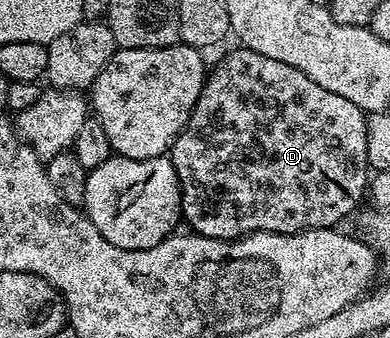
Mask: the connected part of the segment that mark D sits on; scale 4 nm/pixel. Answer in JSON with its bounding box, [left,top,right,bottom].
[170,49,370,239]

